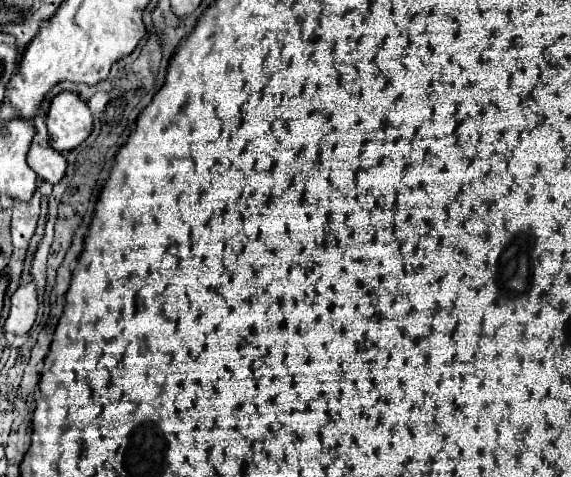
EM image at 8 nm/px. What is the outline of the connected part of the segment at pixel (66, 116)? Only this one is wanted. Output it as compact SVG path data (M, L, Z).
M62 91L50 101L46 127L50 145L56 151L70 151L92 133L92 113L78 95Z

